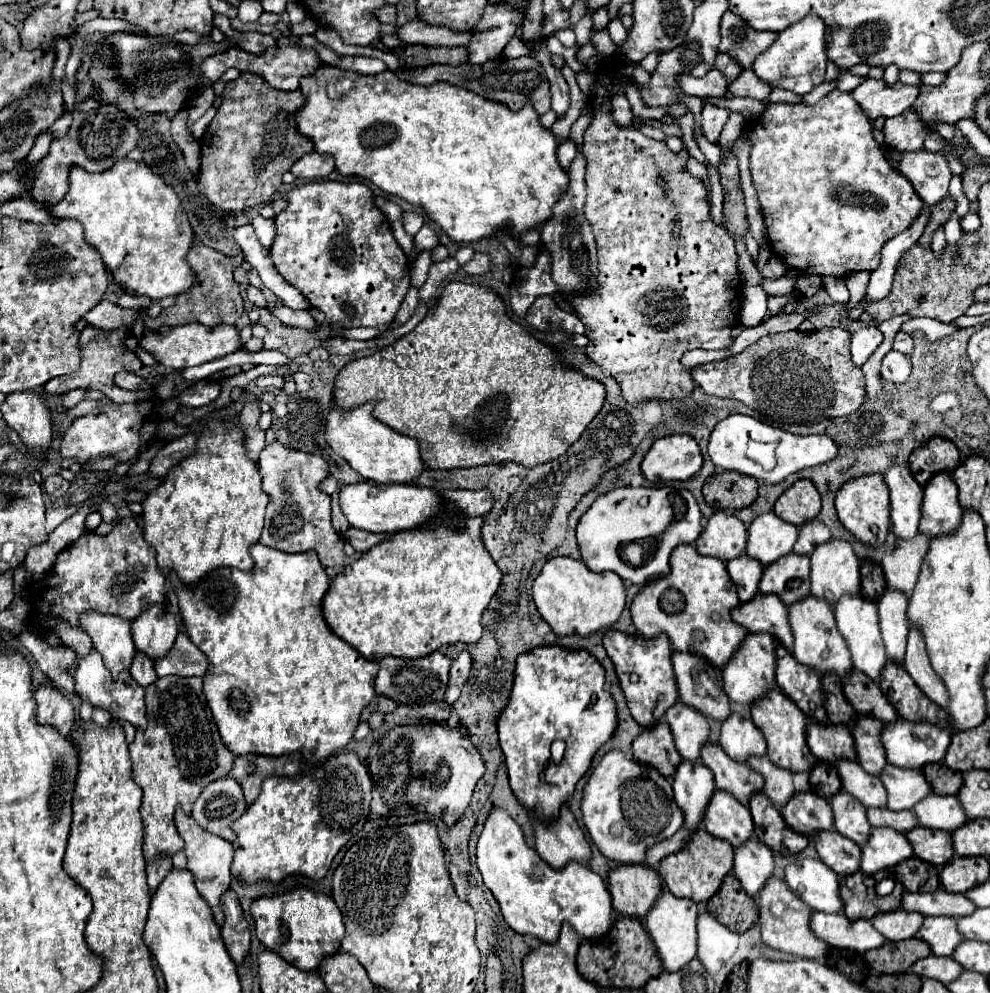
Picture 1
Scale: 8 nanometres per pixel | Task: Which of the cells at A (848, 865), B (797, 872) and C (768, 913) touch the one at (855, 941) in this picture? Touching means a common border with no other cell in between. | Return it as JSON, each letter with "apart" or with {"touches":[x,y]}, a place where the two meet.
{"A":"apart","B":{"touches":[827,912]},"C":{"touches":[814,932]}}

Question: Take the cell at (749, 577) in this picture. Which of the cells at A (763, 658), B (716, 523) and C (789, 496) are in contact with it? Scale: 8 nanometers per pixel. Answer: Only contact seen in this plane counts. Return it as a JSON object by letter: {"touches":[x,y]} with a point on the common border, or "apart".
{"A":"apart","B":{"touches":[734,557]},"C":"apart"}

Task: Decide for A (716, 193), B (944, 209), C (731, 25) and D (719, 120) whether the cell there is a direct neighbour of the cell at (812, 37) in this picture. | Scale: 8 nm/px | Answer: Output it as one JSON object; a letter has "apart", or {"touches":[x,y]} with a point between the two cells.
{"A":"apart","B":"apart","C":{"touches":[763,50]},"D":"apart"}

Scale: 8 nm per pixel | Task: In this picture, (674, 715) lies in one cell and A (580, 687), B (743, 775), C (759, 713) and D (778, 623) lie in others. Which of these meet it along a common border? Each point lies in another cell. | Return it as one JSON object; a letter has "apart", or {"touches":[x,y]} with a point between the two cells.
{"A":"apart","B":{"touches":[701,748]},"C":"apart","D":"apart"}

